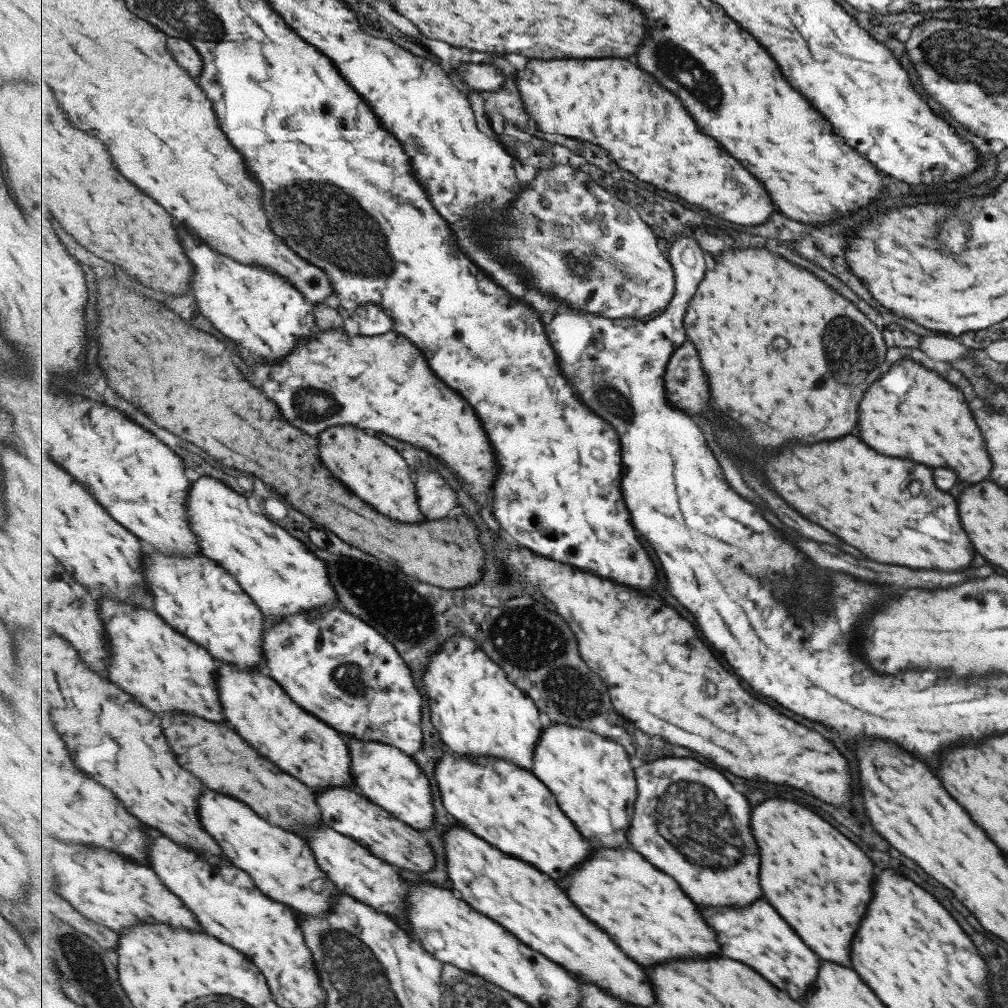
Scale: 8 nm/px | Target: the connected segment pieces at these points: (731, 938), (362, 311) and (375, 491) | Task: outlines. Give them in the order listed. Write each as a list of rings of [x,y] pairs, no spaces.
[[[757,900],[747,908],[701,908],[701,912],[707,916],[707,924],[719,932],[719,944],[723,944],[723,954],[727,958],[751,964],[775,986],[795,996],[795,1000],[803,998],[807,984],[815,978],[817,958],[769,902]]]
[[[375,304],[359,306],[351,312],[351,316],[354,318],[356,333],[363,336],[377,336],[391,332],[395,328],[393,319]]]
[[[337,425],[319,435],[323,462],[335,476],[339,476],[359,498],[373,505],[388,517],[419,523],[427,520],[419,504],[418,486],[405,458],[389,444],[385,444],[376,433],[357,425]]]

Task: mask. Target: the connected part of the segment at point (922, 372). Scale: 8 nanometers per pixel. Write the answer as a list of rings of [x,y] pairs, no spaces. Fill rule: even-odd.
[[[899,360],[893,364],[889,372],[885,372],[867,388],[867,392],[863,392],[863,408],[859,408],[859,412],[863,412],[863,416],[859,416],[859,438],[879,454],[915,460],[925,466],[949,466],[957,472],[959,480],[973,480],[971,484],[989,474],[991,464],[983,446],[983,438],[971,420],[961,392],[957,392],[935,372],[919,366],[917,361]]]

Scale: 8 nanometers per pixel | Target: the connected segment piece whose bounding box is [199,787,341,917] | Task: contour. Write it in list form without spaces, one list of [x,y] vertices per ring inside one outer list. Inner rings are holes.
[[[209,787],[203,790],[203,808],[199,808],[199,816],[203,816],[203,828],[219,840],[225,856],[229,856],[235,866],[251,872],[255,884],[270,898],[285,903],[301,916],[323,917],[335,907],[335,895],[341,891],[327,872],[319,868],[313,848],[302,836],[271,824],[250,804]]]

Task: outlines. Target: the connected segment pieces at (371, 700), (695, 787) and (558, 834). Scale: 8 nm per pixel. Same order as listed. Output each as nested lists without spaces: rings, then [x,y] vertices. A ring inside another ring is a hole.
[[[339,602],[327,604],[322,610],[290,616],[283,621],[267,622],[263,648],[266,649],[265,668],[273,679],[283,685],[291,698],[307,712],[330,724],[343,736],[356,740],[395,745],[409,756],[415,756],[423,747],[421,730],[421,692],[417,692],[415,680],[402,653],[381,632],[347,612]]]
[[[693,758],[655,760],[651,764],[645,764],[643,768],[637,768],[637,780],[639,780],[639,804],[635,806],[630,840],[637,852],[643,852],[643,856],[647,856],[647,860],[651,860],[659,870],[675,876],[675,880],[679,880],[679,884],[683,884],[683,890],[691,896],[691,900],[695,900],[701,906],[719,906],[719,904],[721,906],[745,906],[763,896],[761,884],[759,884],[761,856],[759,856],[759,846],[749,828],[751,804],[745,798],[745,794],[737,792],[735,786],[721,772],[717,772]],[[673,842],[705,842],[705,844],[673,844]],[[687,856],[689,858],[709,858],[709,860],[701,860],[699,862],[701,866],[697,866],[697,864],[691,864],[687,860]]]
[[[445,754],[435,767],[435,776],[445,808],[461,824],[497,848],[503,848],[503,852],[535,864],[551,878],[559,880],[589,856],[589,842],[559,808],[551,789],[533,771],[495,757],[453,758]]]

